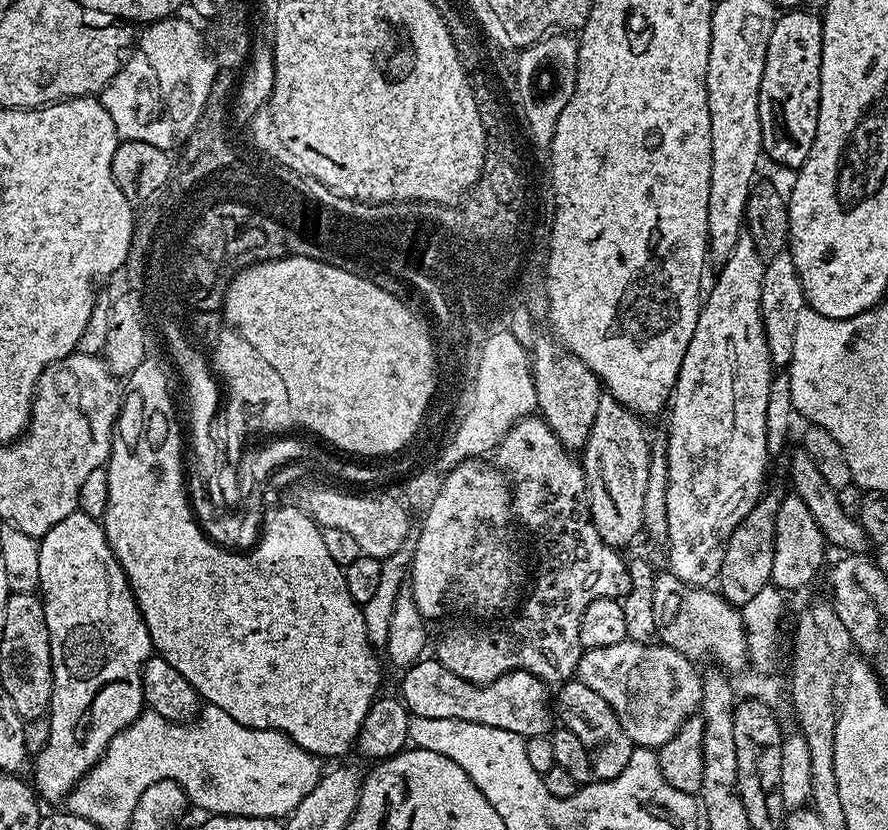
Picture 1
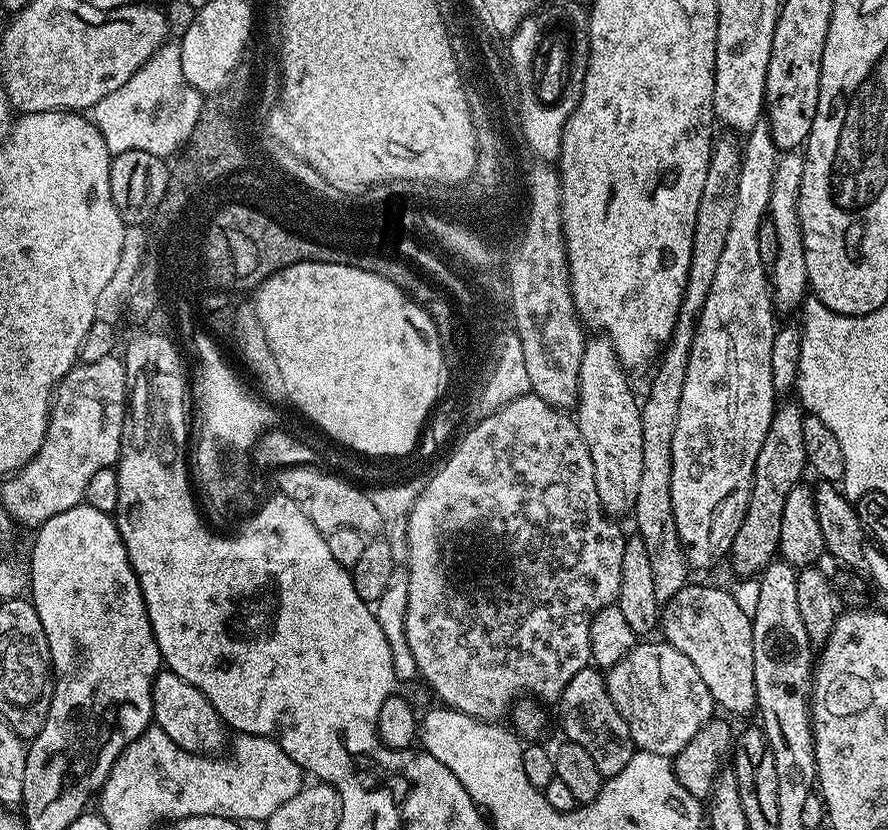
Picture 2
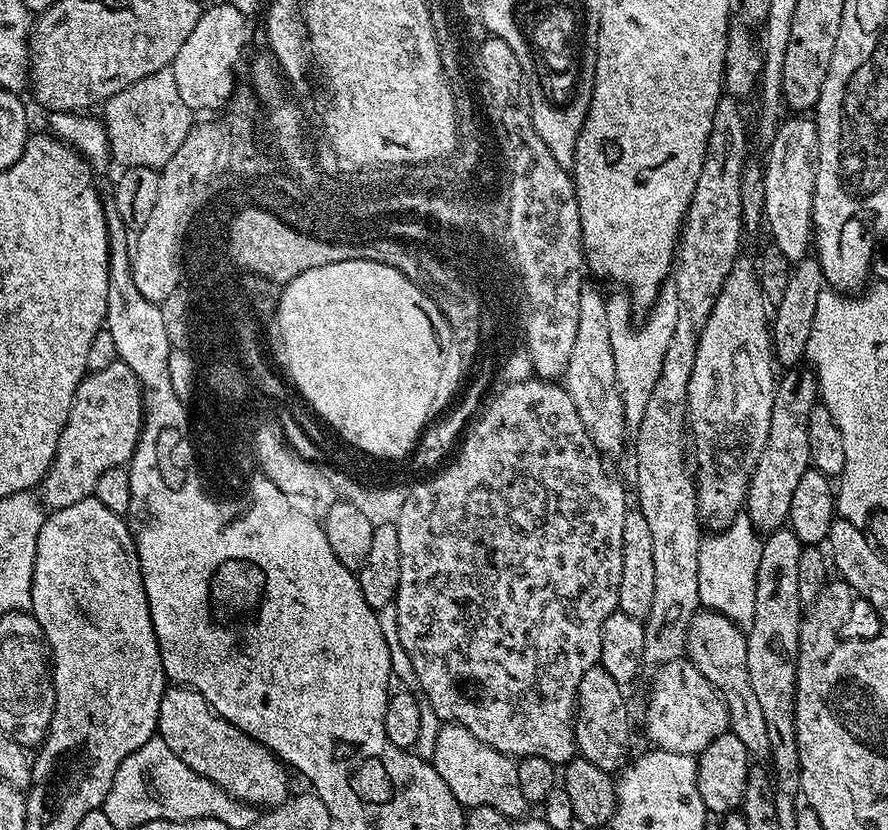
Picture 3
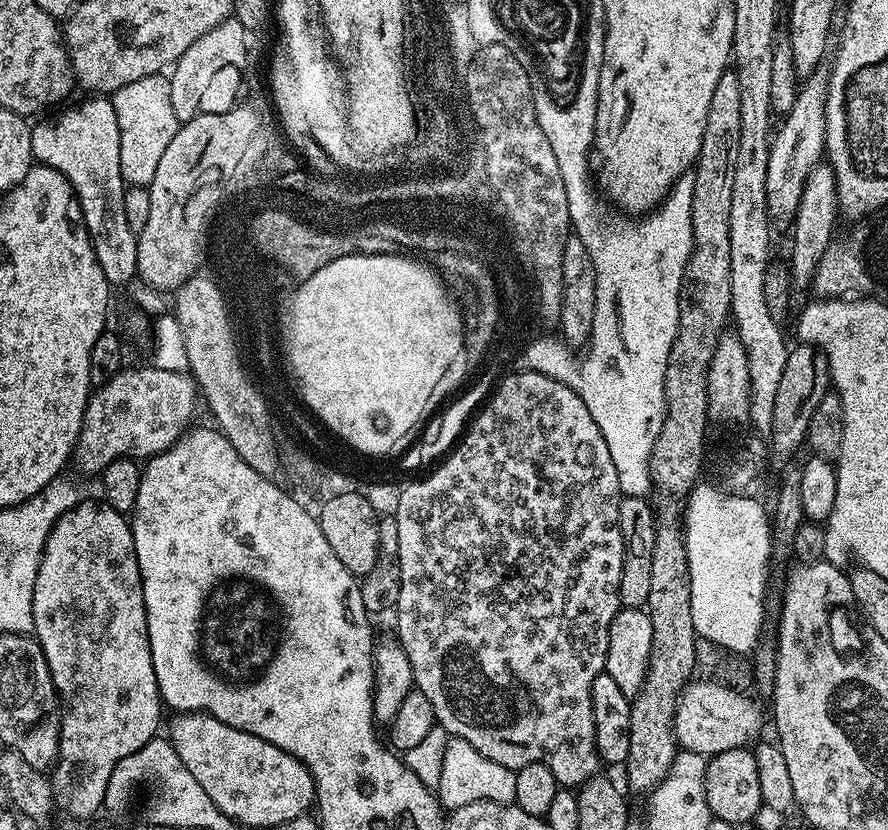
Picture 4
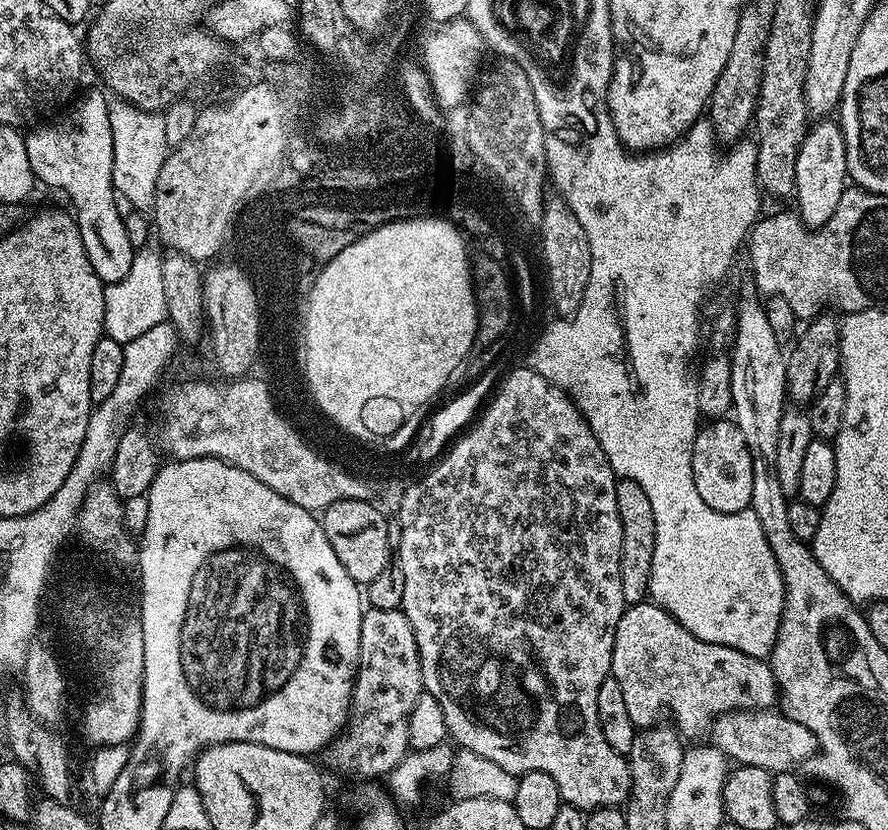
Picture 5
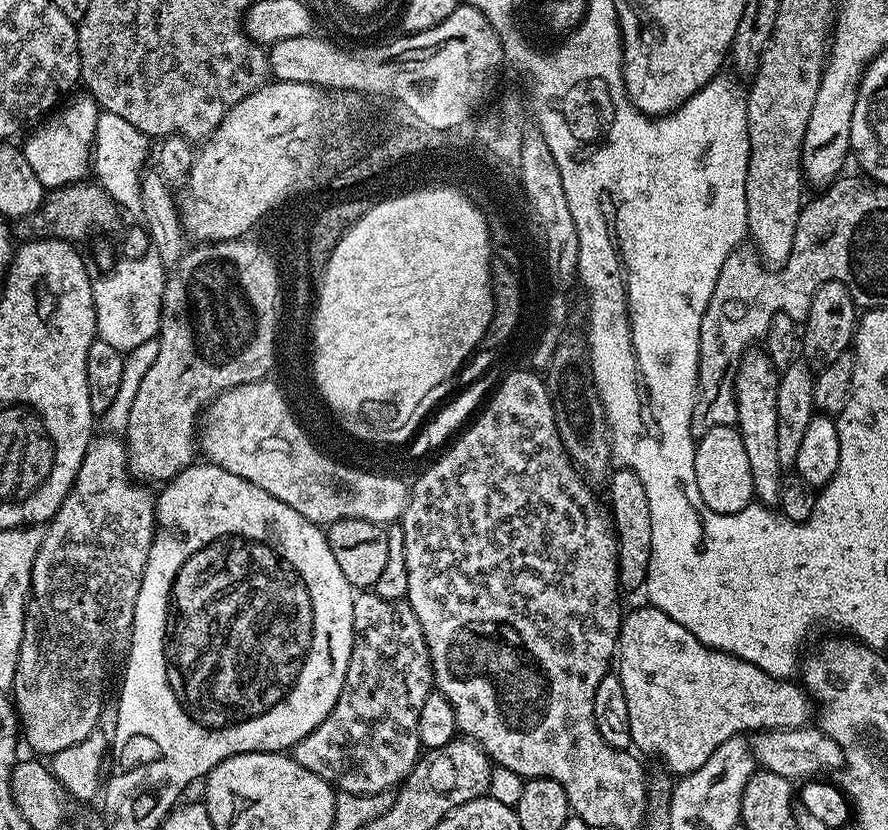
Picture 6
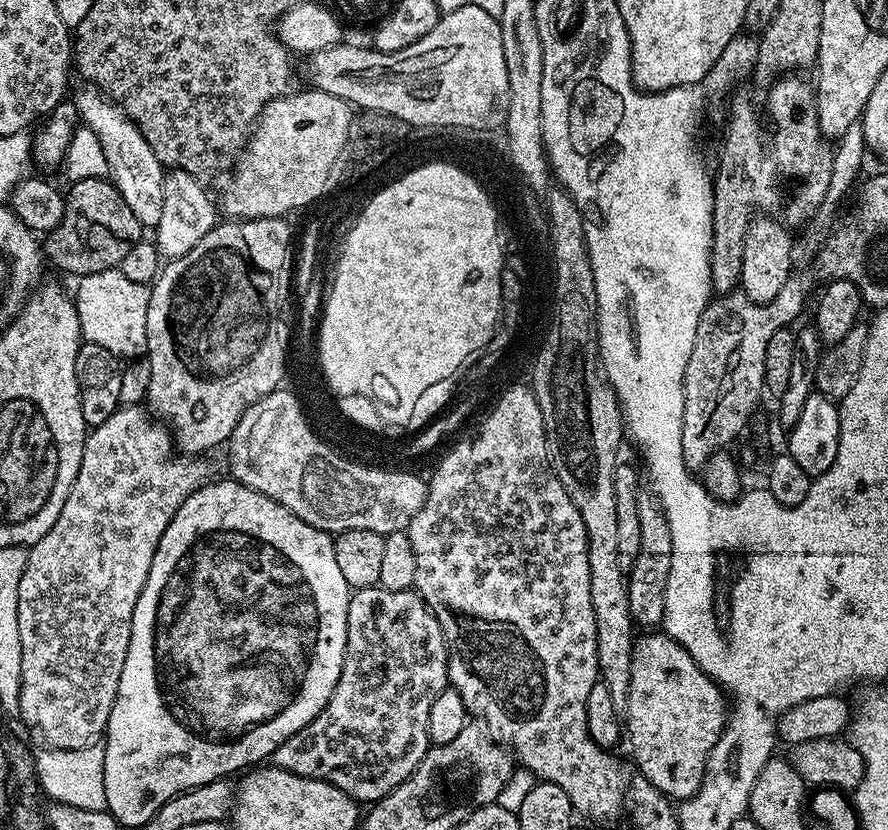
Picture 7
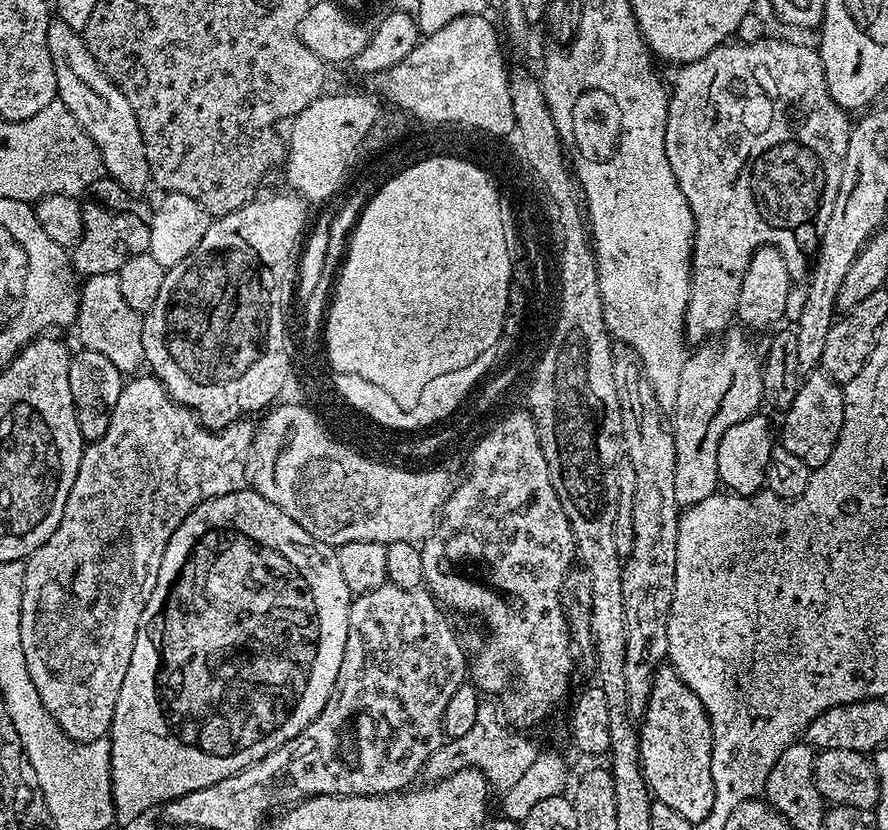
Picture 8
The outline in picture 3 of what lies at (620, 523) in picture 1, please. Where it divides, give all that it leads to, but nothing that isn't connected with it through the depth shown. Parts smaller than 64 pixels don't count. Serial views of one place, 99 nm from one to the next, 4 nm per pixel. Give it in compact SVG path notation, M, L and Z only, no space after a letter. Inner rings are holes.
M581 283L578 294L578 330L574 334L574 347L570 362L562 377L562 386L578 410L578 418L590 434L594 446L605 457L611 458L615 452L624 448L624 431L629 431L629 424L624 417L624 407L614 374L614 352L610 346L610 326L606 318L608 305L605 293L600 293L594 285Z

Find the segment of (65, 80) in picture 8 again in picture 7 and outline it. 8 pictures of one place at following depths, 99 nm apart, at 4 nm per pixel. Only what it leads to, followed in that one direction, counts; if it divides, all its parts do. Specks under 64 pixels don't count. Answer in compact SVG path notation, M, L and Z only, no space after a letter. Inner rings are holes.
M80 82L76 88L74 103L83 127L92 131L95 143L102 153L107 175L121 192L134 218L144 226L157 225L162 215L163 180L166 169L158 162L158 158L154 158L150 142L142 138L138 126L132 119L116 103L102 95L93 84Z

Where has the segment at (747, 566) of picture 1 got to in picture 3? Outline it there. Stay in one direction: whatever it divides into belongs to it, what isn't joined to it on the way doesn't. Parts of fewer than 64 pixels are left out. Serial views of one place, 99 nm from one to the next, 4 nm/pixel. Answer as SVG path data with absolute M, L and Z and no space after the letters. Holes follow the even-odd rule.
M797 366L783 375L776 381L774 406L770 410L770 434L766 434L766 446L748 480L746 515L749 525L760 534L775 532L787 523L790 498L798 487L798 478L810 470L808 427L810 410L818 403L816 374L807 367Z

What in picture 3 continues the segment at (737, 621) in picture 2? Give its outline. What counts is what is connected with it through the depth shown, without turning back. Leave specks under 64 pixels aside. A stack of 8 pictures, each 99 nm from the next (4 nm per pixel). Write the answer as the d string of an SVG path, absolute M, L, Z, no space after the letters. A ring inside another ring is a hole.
M700 610L692 617L688 636L684 639L687 659L714 685L724 705L728 707L728 727L746 746L749 757L767 761L771 757L770 734L766 734L766 717L754 698L754 686L750 686L750 674L746 670L745 629L726 618L721 612Z

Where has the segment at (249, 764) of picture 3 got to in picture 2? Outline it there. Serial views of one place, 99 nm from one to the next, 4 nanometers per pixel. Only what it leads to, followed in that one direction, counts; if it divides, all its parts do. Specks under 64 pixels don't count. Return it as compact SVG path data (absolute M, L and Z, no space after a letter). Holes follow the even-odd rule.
M161 670L154 678L152 687L152 719L155 727L164 731L170 742L177 744L184 752L194 752L201 756L212 756L225 747L226 725L214 706L190 682L178 678L178 674ZM224 744L224 745L223 745ZM222 747L220 750L219 748ZM217 751L217 752L216 752Z

